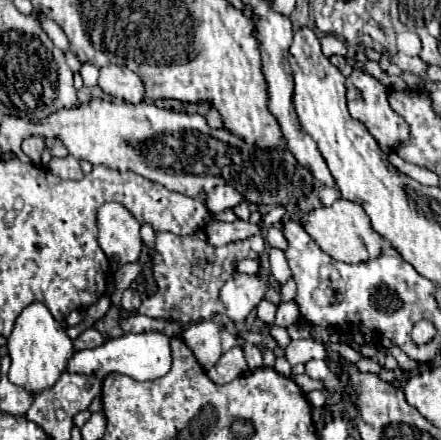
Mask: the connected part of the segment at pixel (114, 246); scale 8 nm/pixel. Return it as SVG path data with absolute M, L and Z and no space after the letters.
M105 202L97 210L99 246L109 260L119 264L137 262L143 242L139 236L139 222L119 202Z

